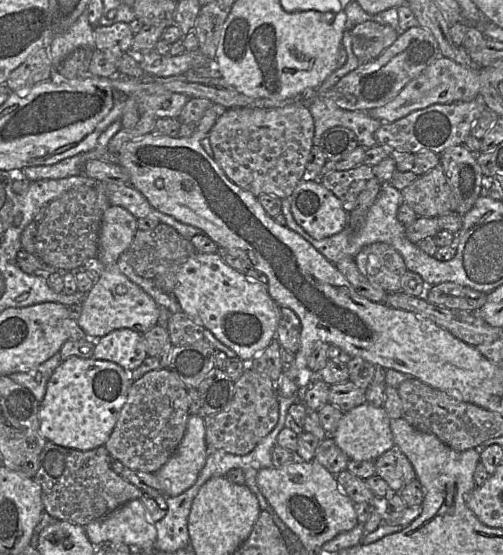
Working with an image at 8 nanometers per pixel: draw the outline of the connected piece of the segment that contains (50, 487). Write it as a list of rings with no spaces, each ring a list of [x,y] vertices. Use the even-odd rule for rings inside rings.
[[[47,441],[40,454],[39,468],[34,477],[41,487],[44,511],[55,520],[85,527],[123,504],[140,499],[144,492],[114,472],[111,461],[112,457],[105,445],[80,451]]]

